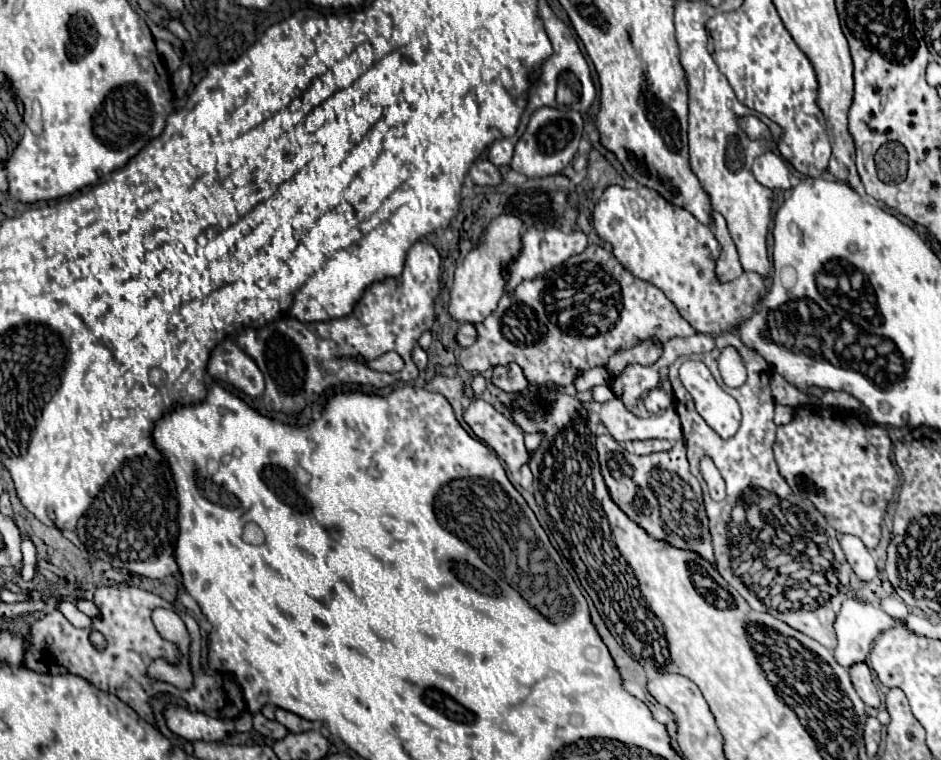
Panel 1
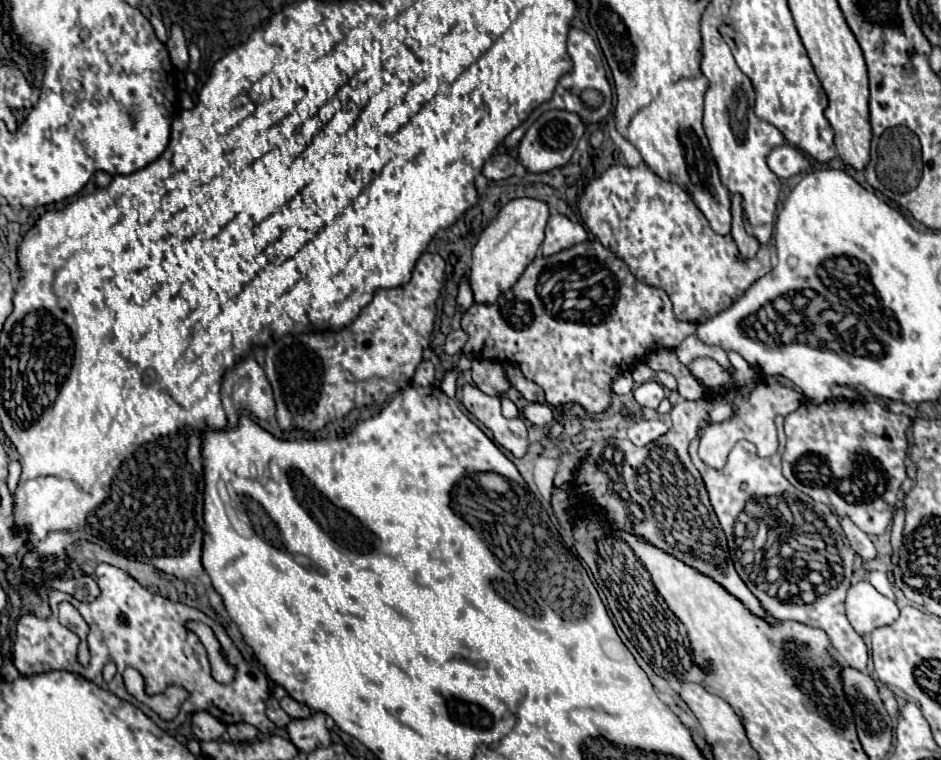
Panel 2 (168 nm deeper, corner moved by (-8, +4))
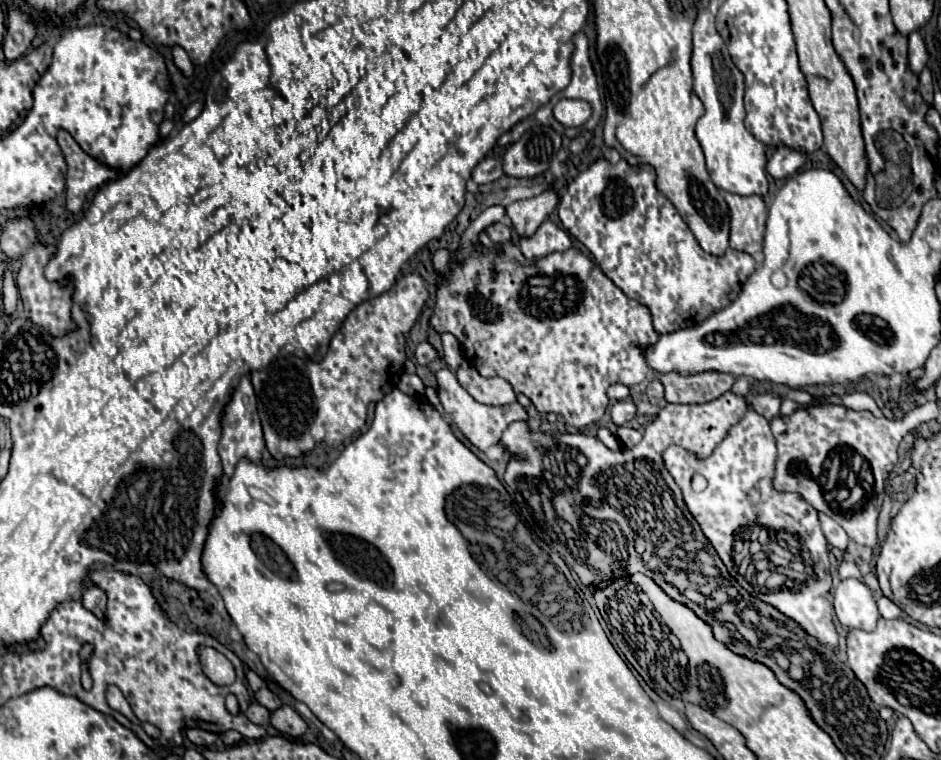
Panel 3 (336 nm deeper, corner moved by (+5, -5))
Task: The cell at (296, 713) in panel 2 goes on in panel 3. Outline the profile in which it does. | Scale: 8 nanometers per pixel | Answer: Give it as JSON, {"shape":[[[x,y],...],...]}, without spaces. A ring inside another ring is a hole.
{"shape":[[[268,688],[258,690],[258,692],[256,692],[256,700],[258,700],[258,702],[264,706],[264,708],[268,708],[270,712],[274,712],[276,708],[282,708],[280,698],[278,698],[274,692],[270,692]]]}

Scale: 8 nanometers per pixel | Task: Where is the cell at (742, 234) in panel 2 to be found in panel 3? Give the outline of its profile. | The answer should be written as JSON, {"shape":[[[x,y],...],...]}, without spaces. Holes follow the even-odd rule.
{"shape":[[[722,192],[730,208],[730,248],[754,256],[762,250],[766,206],[760,196],[738,196]]]}

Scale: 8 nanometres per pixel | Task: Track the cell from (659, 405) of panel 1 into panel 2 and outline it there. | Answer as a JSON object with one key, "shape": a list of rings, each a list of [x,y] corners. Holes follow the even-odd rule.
{"shape":[[[647,381],[647,383],[639,385],[633,391],[633,397],[635,397],[635,401],[641,407],[645,407],[645,409],[657,409],[659,401],[665,397],[665,391],[663,391],[663,387],[657,381]]]}

